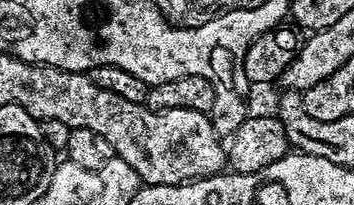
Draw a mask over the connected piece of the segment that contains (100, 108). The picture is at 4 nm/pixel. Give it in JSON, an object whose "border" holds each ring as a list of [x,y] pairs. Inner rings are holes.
{"border":[[[31,63],[31,68],[39,76],[35,88],[39,118],[61,121],[70,129],[91,129],[101,134],[110,142],[115,156],[128,163],[141,181],[150,185],[164,183],[176,171],[197,173],[201,167],[223,170],[227,160],[225,146],[203,110],[183,106],[156,110],[99,88],[85,72],[62,70],[43,63]]]}

